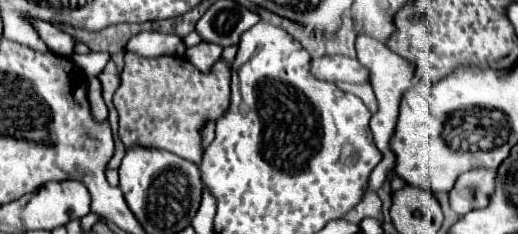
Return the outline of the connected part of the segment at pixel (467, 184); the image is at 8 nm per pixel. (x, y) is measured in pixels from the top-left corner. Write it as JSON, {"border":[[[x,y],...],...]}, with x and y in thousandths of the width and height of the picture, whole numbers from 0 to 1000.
{"border":[[[913,718],[886,752],[871,812],[871,889],[890,923],[909,897],[936,889],[956,821],[956,735],[959,718]]]}

